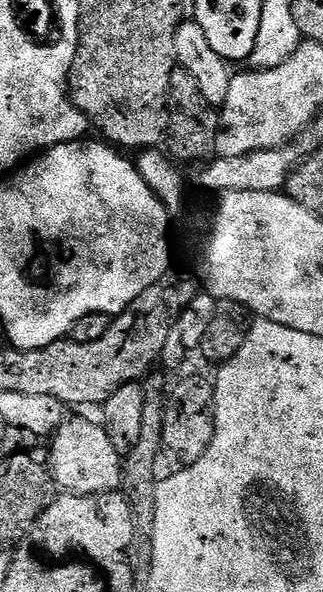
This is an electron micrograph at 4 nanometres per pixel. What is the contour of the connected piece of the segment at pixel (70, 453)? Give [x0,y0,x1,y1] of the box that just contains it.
[51,417,122,494]

